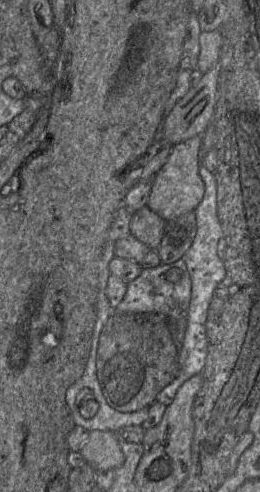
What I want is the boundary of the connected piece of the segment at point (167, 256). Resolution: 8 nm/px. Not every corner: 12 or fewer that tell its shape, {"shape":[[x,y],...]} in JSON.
{"shape":[[195,210],[167,220],[157,251],[163,263],[184,256],[197,231]]}

